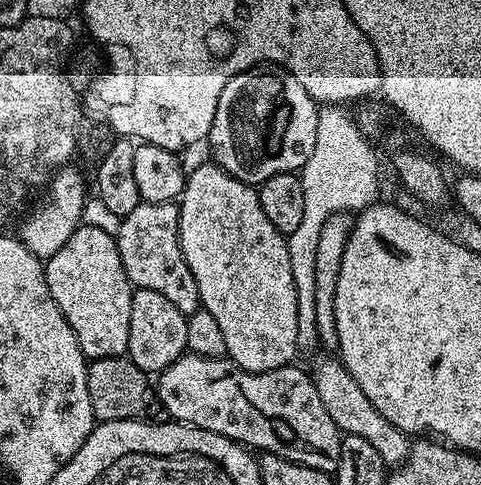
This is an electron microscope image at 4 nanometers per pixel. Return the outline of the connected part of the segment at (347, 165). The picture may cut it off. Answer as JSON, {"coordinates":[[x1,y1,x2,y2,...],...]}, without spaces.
{"coordinates":[[339,105,320,108,313,153,298,173,302,182,302,198,305,199,302,221,286,239,297,299,298,329,295,342,301,353,319,347,315,325,315,255,326,218,345,211,359,213,380,198,380,168,376,152,371,146,372,142,357,126,355,117,347,112]]}

